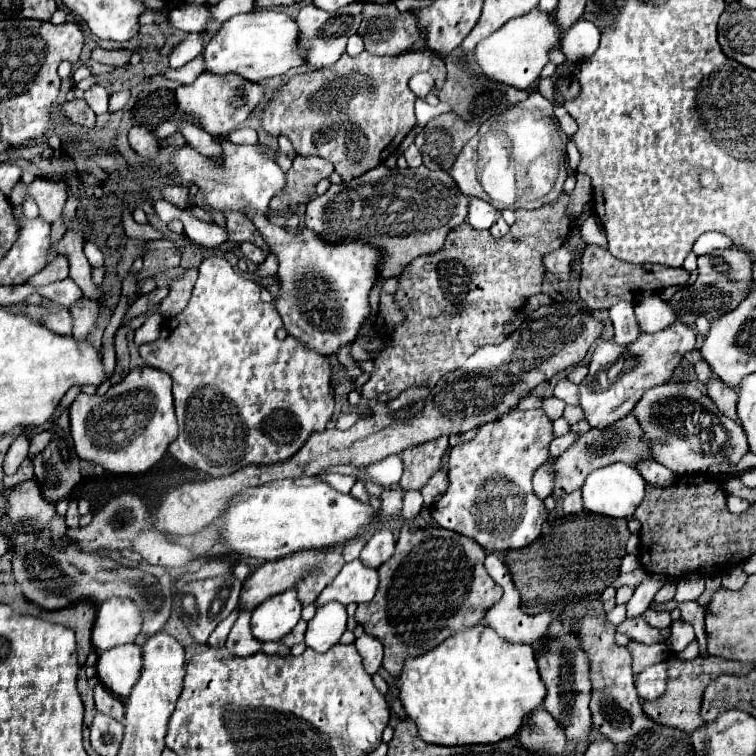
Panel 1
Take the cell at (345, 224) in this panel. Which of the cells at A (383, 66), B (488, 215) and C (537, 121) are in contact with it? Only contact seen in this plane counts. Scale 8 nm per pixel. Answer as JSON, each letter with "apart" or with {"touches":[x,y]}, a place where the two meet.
{"A":{"touches":[363,174]},"B":{"touches":[467,209]},"C":{"touches":[456,185]}}

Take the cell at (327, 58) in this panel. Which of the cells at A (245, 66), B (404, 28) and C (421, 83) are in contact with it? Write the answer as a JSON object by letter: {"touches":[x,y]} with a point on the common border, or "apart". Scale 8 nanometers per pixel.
{"A":{"touches":[297,38]},"B":{"touches":[361,18]},"C":"apart"}

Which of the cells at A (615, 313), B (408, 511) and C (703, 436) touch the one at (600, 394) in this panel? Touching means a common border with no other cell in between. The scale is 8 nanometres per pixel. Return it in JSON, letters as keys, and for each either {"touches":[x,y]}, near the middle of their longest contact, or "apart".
{"A":{"touches":[628,343]},"B":"apart","C":{"touches":[646,391]}}

